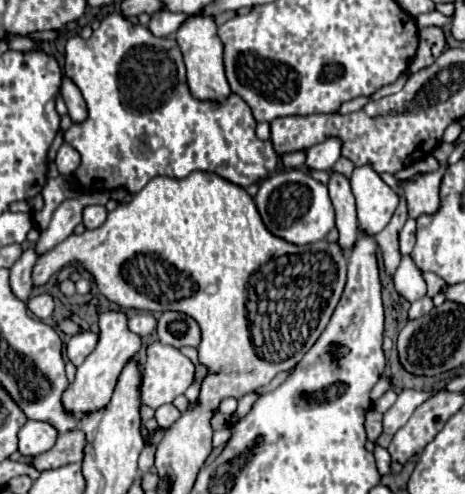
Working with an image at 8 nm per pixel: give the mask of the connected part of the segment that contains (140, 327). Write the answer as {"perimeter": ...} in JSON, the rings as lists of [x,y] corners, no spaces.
{"perimeter":[[[138,313],[138,315],[130,317],[128,325],[130,325],[130,329],[136,331],[140,337],[146,337],[146,335],[150,335],[150,333],[156,329],[156,319],[154,319],[154,315],[150,315],[150,313]]]}

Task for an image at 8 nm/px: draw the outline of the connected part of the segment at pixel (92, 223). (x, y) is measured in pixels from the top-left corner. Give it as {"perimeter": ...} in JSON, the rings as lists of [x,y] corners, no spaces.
{"perimeter":[[[88,205],[82,211],[82,223],[88,229],[100,227],[100,223],[104,223],[104,219],[106,219],[106,207],[104,205]]]}

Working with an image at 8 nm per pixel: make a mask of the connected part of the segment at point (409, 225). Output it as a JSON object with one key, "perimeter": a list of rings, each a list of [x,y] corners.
{"perimeter":[[[408,219],[404,229],[400,231],[400,251],[402,251],[402,255],[408,255],[412,251],[414,241],[416,241],[416,221]]]}

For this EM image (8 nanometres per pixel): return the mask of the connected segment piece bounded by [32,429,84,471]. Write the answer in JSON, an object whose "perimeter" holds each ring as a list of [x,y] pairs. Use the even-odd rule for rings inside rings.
{"perimeter":[[[76,429],[76,431],[60,433],[56,445],[50,451],[34,457],[32,465],[38,471],[44,471],[44,469],[56,469],[68,463],[76,463],[82,457],[84,457],[84,433],[82,429]]]}

